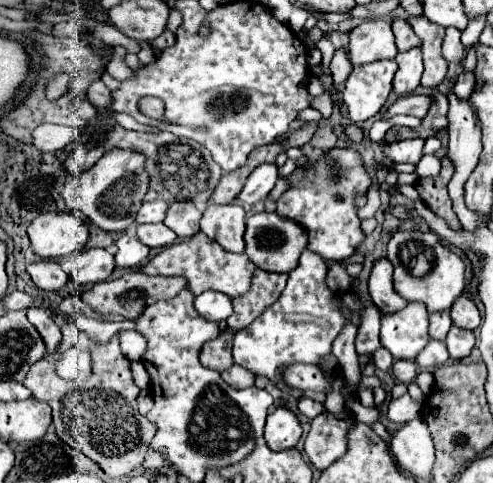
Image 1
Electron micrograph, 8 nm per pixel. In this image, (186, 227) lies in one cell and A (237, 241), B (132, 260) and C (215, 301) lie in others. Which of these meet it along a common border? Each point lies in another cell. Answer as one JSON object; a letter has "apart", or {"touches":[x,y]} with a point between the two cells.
{"A":{"touches":[199,220]},"B":"apart","C":"apart"}

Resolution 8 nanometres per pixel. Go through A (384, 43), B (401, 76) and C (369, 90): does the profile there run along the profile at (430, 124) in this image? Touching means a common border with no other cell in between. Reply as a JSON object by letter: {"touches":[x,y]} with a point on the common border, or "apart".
{"A":"apart","B":"apart","C":"apart"}

